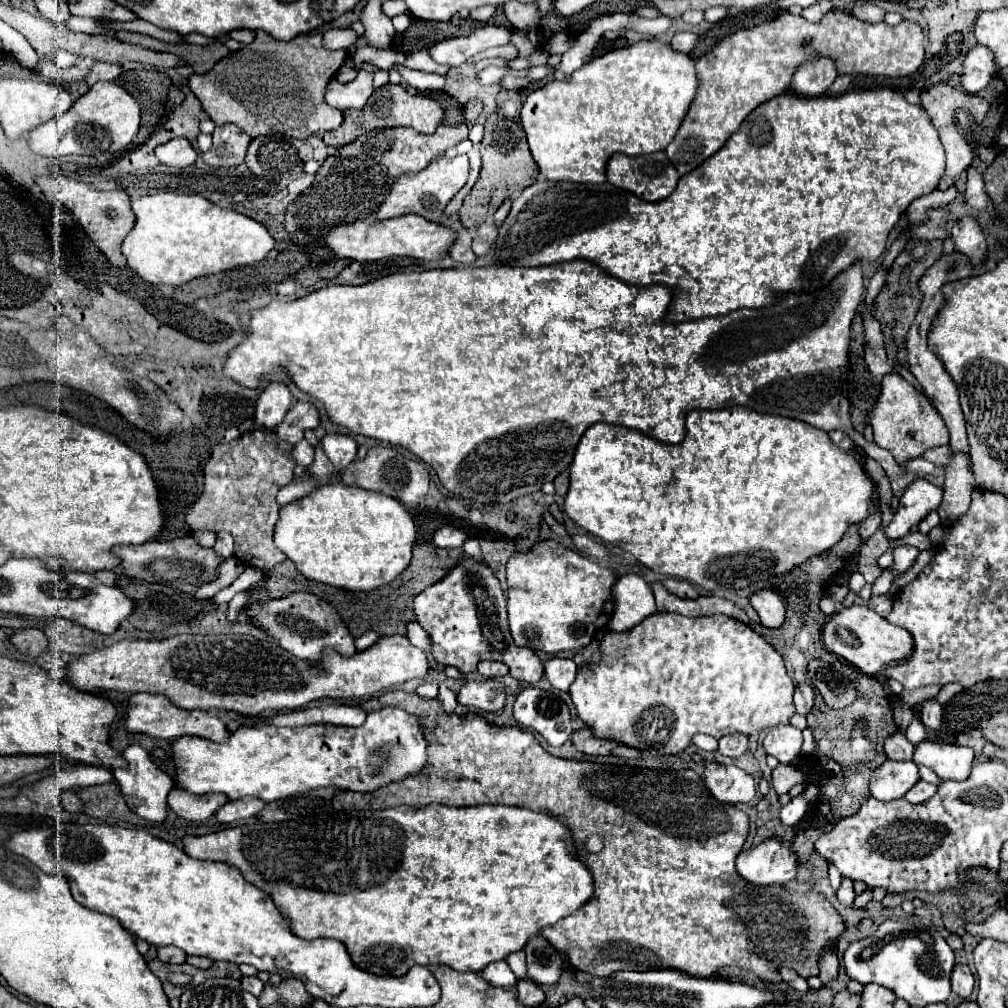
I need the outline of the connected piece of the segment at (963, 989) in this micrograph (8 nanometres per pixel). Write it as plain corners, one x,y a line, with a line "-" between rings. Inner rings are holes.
956,964
954,970
952,970
950,982
952,982
952,992
954,994
958,994
964,1000
970,998
972,990
974,990
974,976
972,976
968,964

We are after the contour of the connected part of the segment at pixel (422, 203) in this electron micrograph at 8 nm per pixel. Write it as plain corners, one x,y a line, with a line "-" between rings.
456,156
456,158
438,158
428,168
424,168
418,174
406,174
394,182
390,196
384,200
384,204
378,208
378,218
388,220
404,214
418,214
430,222
440,222
446,204
452,200
452,196
466,184
468,180
468,156

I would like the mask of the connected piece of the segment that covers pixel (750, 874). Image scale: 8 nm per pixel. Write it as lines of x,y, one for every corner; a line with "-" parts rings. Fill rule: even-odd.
770,838
750,850
744,850
736,858
736,872
750,884
784,886
796,876
798,858
790,848
784,848
778,840

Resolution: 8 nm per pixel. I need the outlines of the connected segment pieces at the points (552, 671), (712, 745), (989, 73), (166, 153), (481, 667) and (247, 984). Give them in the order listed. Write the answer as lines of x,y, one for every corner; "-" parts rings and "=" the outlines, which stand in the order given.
554,656
544,662
544,676
550,680
550,684
556,690
562,690
562,692
568,692
570,684
576,678
576,670
578,670
578,666
570,658
=
696,734
696,736
694,736
694,744
696,744
700,750
706,750
706,752
716,752
716,750
718,750
718,740
712,738
712,736
=
976,46
974,50
970,50
964,58
962,68
964,70
960,74
960,82
968,94
980,92
996,74
994,58
990,58
990,50
986,50
984,46
=
176,138
176,140
170,140
156,148
156,158
162,164
172,166
172,168
186,168
186,166
194,164
196,156
198,154
194,152
192,144
186,142
186,138
=
484,660
478,664
478,672
484,678
498,678
498,676
508,674
508,666
502,662
496,662
496,660
=
242,976
240,982
242,982
242,988
248,990
250,994
254,994
254,996
258,996
262,992
262,986
264,986
258,976

